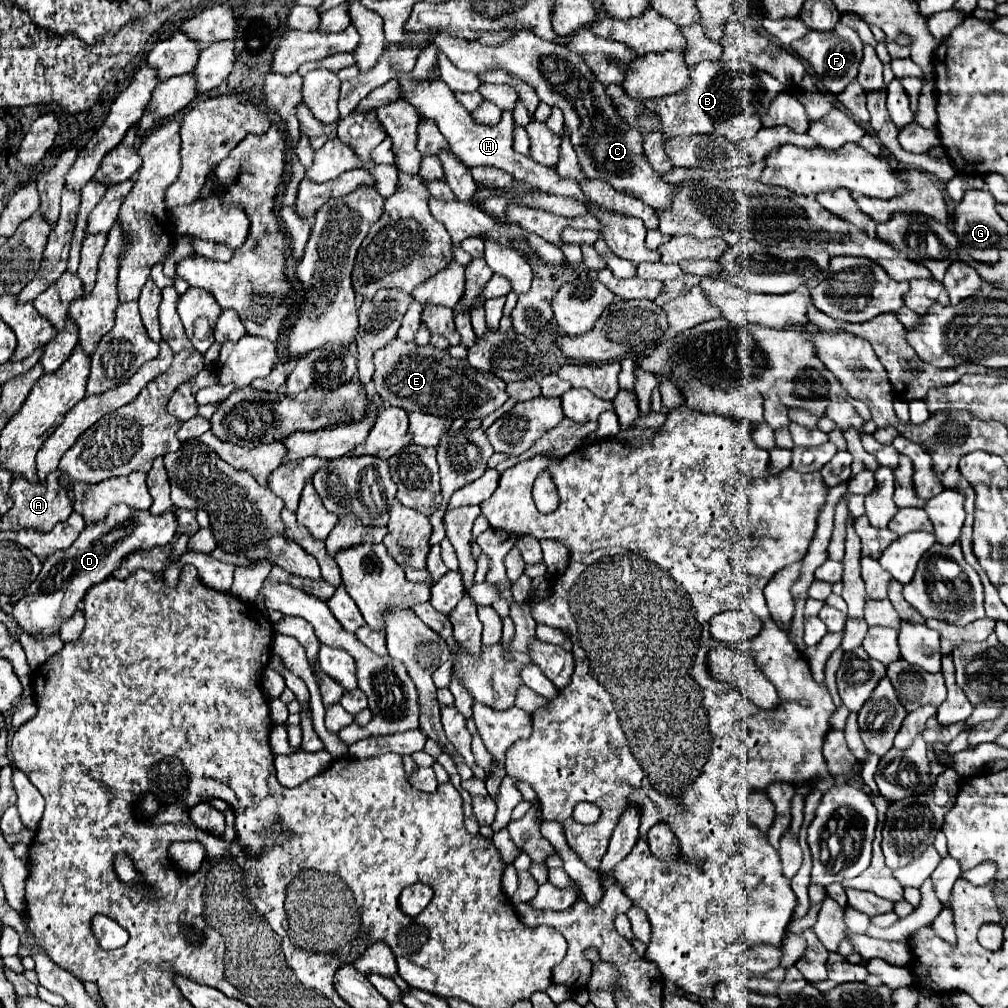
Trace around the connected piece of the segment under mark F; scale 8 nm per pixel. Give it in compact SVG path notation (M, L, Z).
M808 31L802 39L792 43L792 51L798 53L802 59L806 59L814 71L820 77L820 85L830 91L830 93L840 93L844 91L844 87L856 79L858 75L858 67L862 61L862 41L860 37L854 33L854 41L846 41L842 37L838 37L834 31Z

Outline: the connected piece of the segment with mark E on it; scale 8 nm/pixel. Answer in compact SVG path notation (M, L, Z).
M390 341L374 355L376 371L372 375L376 393L386 405L404 407L404 411L426 411L446 419L482 419L496 411L506 399L506 383L496 375L474 371L466 359L454 359L446 351L430 345L418 347L414 341Z

